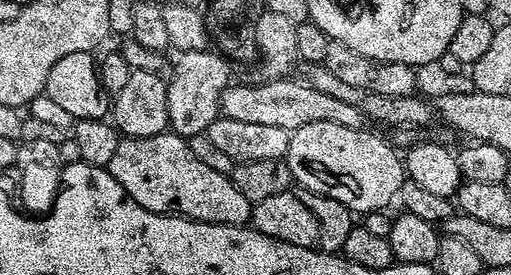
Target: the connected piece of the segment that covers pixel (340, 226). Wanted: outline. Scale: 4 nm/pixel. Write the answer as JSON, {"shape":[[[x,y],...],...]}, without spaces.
{"shape":[[[292,189],[282,191],[277,197],[267,197],[251,209],[250,226],[289,245],[301,245],[313,251],[342,252],[345,237],[353,226],[353,213],[345,205],[312,191]]]}

